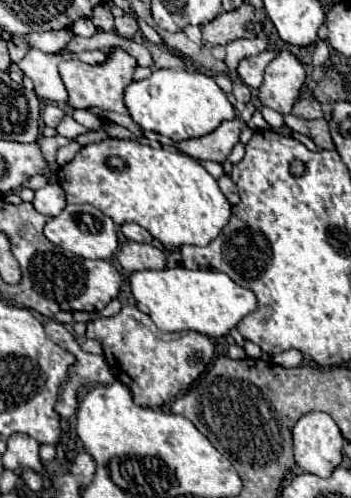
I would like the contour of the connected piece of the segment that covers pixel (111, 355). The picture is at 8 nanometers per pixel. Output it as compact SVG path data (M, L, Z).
M123 305L113 317L89 321L87 339L97 339L103 345L103 355L113 375L133 391L135 403L141 407L161 407L175 399L205 371L215 355L209 337L195 331L161 333L151 317L135 305Z

